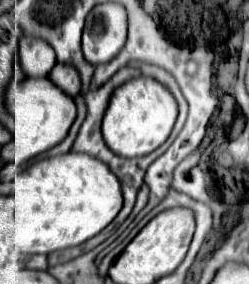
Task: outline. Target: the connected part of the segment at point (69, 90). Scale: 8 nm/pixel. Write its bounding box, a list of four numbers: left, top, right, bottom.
[48,65,80,97]

